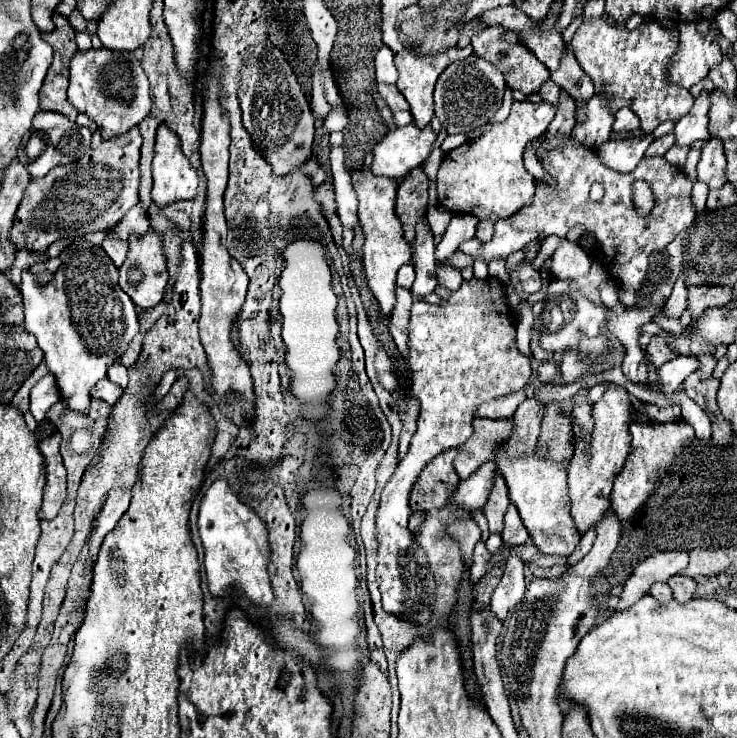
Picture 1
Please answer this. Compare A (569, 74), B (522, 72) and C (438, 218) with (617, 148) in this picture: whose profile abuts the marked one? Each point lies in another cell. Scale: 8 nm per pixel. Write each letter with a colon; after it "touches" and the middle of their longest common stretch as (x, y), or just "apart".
A: apart
B: apart
C: apart

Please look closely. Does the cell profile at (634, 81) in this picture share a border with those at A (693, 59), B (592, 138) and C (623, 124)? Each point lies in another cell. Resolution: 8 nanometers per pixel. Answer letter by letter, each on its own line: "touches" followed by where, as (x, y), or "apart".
A: touches (670, 62)
B: touches (607, 100)
C: touches (633, 112)

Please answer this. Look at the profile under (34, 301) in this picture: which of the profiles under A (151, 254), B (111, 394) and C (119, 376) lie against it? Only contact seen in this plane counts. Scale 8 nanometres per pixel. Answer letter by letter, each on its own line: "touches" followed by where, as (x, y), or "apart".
A: touches (124, 291)
B: touches (94, 385)
C: touches (109, 366)

